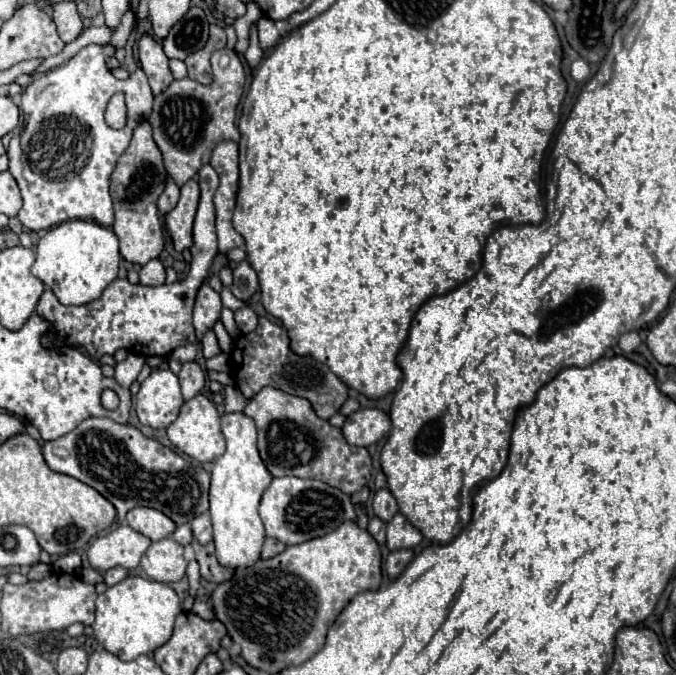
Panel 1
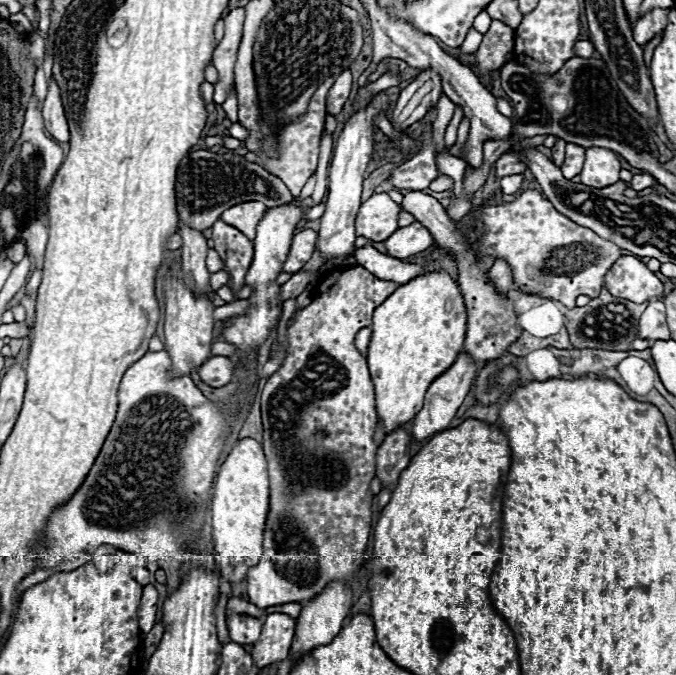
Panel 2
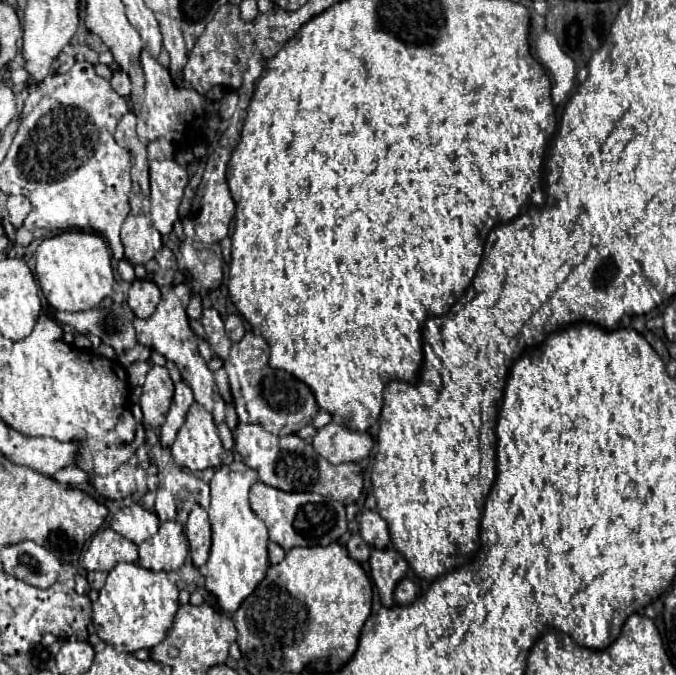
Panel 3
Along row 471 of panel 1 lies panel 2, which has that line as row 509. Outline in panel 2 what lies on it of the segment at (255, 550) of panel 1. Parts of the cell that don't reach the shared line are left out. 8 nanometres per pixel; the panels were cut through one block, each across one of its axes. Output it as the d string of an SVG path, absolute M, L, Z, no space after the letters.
M242 438L220 466L212 498L212 540L220 576L232 584L242 582L250 566L262 556L262 532L268 514L268 472L262 444L254 438Z

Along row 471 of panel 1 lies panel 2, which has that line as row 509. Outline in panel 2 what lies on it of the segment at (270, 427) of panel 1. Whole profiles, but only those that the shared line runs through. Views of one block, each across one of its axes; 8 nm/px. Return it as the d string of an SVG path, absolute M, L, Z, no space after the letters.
M354 266L354 268L332 268L330 272L322 274L322 278L318 280L318 286L314 290L312 302L308 306L304 306L302 310L296 312L296 316L292 318L288 330L286 330L286 344L284 344L284 358L280 368L268 378L262 396L260 396L260 410L262 410L262 426L264 426L264 452L266 452L266 460L268 460L268 476L270 476L270 508L268 508L268 518L266 518L266 528L264 528L264 554L258 560L258 564L254 564L248 574L246 574L246 582L248 582L248 598L254 606L258 608L268 608L268 606L280 606L280 604L288 604L288 602L306 602L310 598L314 598L330 580L340 580L340 582L352 582L354 580L354 572L360 568L360 556L368 544L368 536L370 536L370 522L372 522L372 498L374 494L370 492L370 480L374 478L374 470L376 470L376 442L374 442L374 432L376 432L376 424L378 424L378 416L376 416L376 406L374 406L374 386L368 374L368 366L366 366L366 358L356 350L354 346L354 336L358 334L358 330L362 330L364 326L372 324L372 312L378 304L382 304L382 300L386 300L386 296L390 296L394 290L398 288L396 282L390 280L380 280L374 274L370 274L366 268L362 266Z

